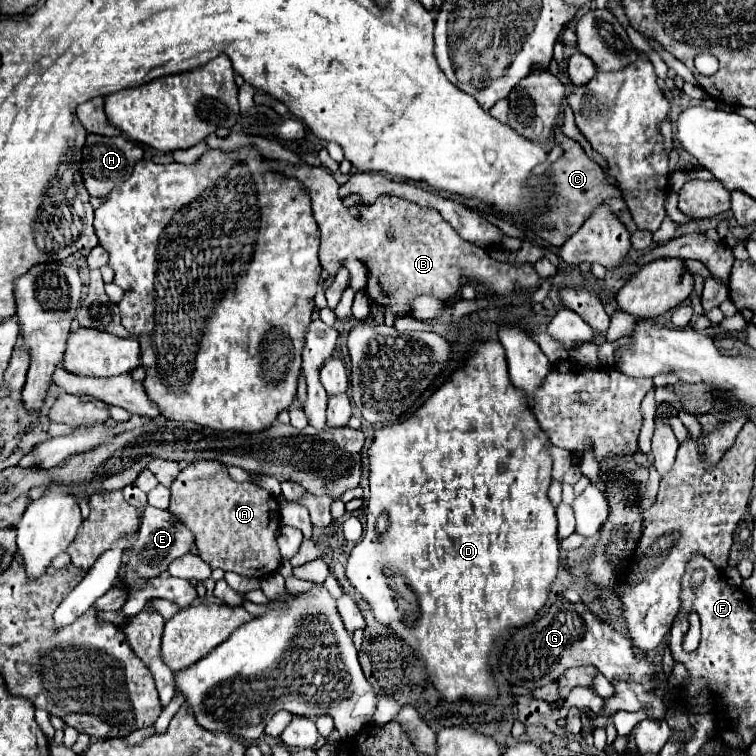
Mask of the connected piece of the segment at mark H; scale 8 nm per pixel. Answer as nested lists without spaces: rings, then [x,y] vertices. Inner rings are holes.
[[[88,135],[82,149],[80,171],[84,177],[84,187],[88,187],[90,197],[104,197],[110,193],[120,181],[126,181],[134,169],[134,165],[142,159],[144,151],[138,143],[132,143],[124,137],[104,137],[104,135]]]

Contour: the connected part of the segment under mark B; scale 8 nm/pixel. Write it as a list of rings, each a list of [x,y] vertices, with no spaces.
[[[268,159],[268,165],[276,173],[282,173],[286,177],[298,179],[302,183],[304,191],[308,193],[308,197],[312,201],[314,219],[316,219],[316,223],[320,227],[320,233],[322,233],[320,235],[320,263],[322,263],[322,269],[328,271],[328,275],[334,277],[344,267],[344,259],[356,257],[368,269],[368,281],[366,281],[366,289],[364,289],[366,295],[376,305],[396,307],[398,309],[396,319],[412,317],[412,303],[414,303],[414,299],[418,299],[422,295],[436,297],[436,299],[440,299],[444,303],[450,301],[462,289],[462,279],[478,281],[486,289],[492,289],[498,297],[510,297],[516,283],[522,289],[532,289],[532,287],[536,287],[540,283],[540,277],[538,277],[538,273],[534,271],[532,265],[494,259],[486,249],[480,249],[480,247],[464,241],[462,237],[458,237],[458,233],[450,227],[450,223],[446,223],[442,219],[442,215],[432,207],[420,207],[414,201],[392,197],[392,195],[382,195],[372,205],[362,203],[362,205],[346,207],[342,203],[340,195],[338,195],[338,183],[334,181],[334,177],[330,175],[328,169],[312,167],[312,165],[302,163],[302,161],[292,165],[292,163],[274,161],[274,159]]]

